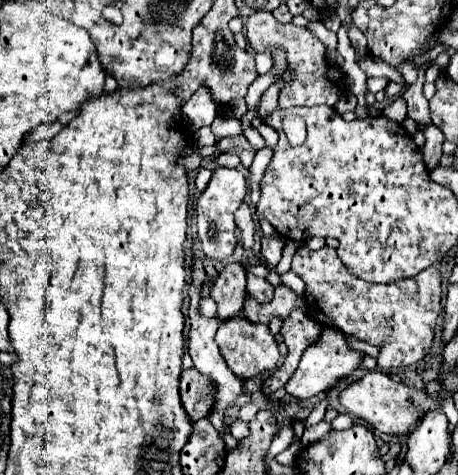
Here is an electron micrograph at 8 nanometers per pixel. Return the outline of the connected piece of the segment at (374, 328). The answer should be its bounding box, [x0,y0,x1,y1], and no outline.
[294,246,442,370]

